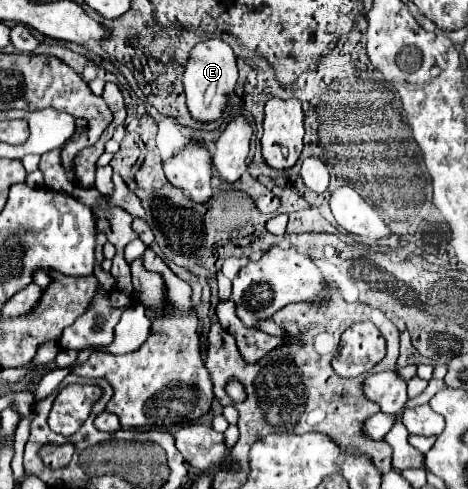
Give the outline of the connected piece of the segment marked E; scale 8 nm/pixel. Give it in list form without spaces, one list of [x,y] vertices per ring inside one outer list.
[[[207,40],[197,44],[191,50],[189,64],[183,74],[183,86],[187,94],[187,108],[193,120],[197,122],[213,122],[223,116],[223,110],[227,108],[227,98],[235,92],[237,86],[237,64],[235,56],[229,44],[223,40]]]

